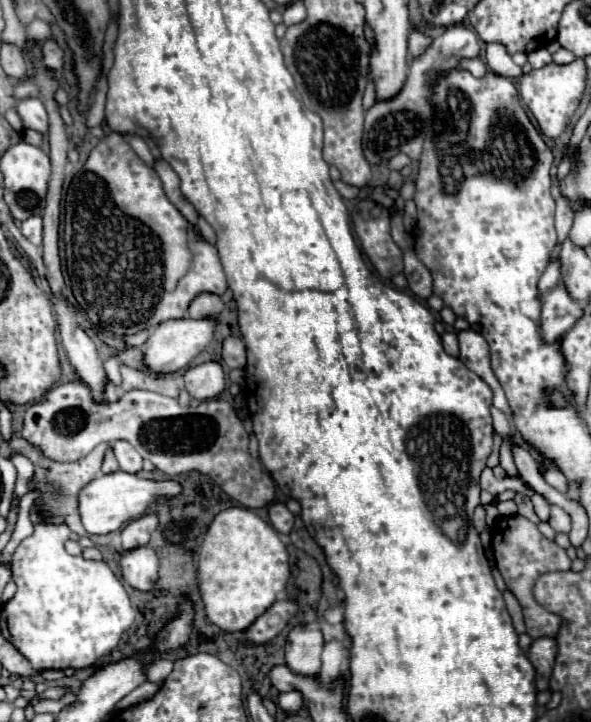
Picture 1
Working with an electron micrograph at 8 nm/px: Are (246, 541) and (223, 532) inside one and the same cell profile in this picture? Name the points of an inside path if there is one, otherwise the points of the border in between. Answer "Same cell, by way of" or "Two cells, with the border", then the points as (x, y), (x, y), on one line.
Same cell, by way of (235, 539)

